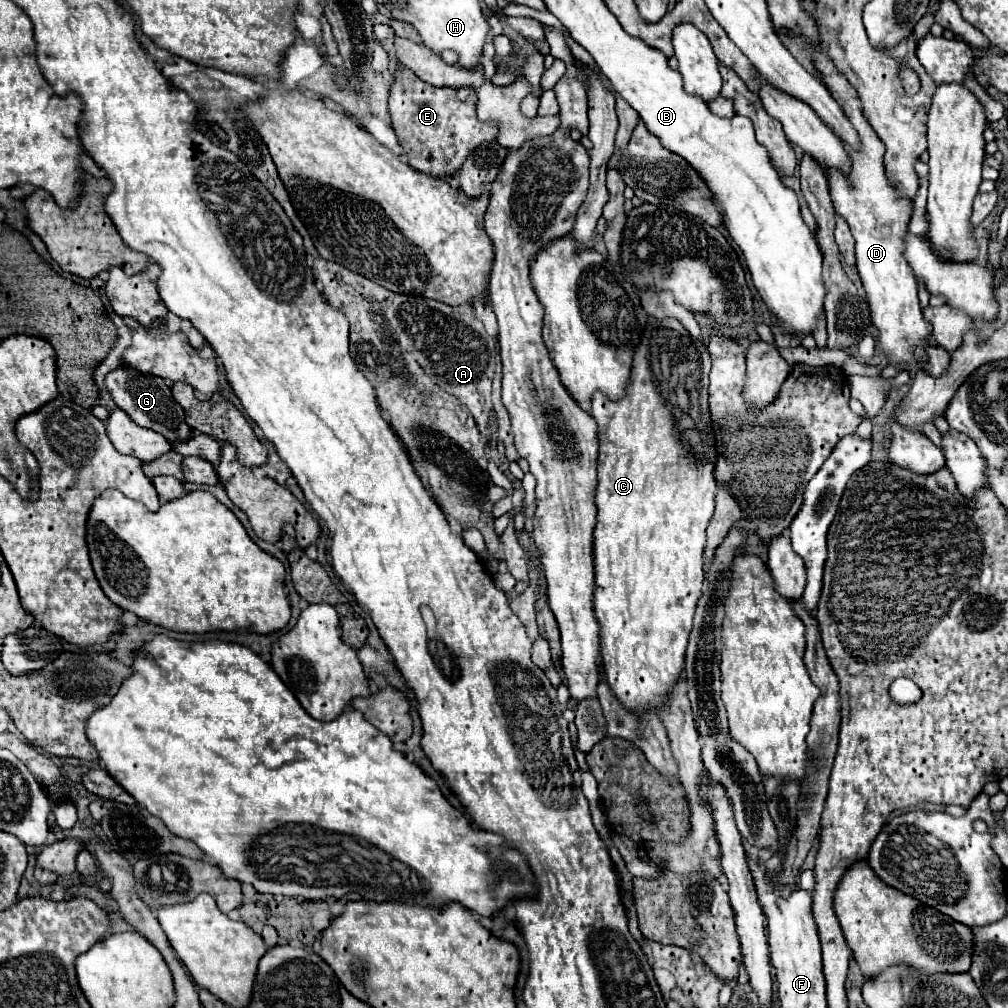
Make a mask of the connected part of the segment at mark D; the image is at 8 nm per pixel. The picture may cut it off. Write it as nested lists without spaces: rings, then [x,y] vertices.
[[[822,53],[812,63],[816,71],[822,75],[822,83],[838,101],[838,105],[842,107],[842,111],[846,113],[846,117],[850,119],[862,141],[860,149],[844,145],[852,163],[850,173],[842,173],[838,169],[826,169],[830,197],[834,201],[836,213],[846,219],[856,239],[856,267],[868,295],[872,323],[880,333],[878,341],[882,345],[882,351],[886,353],[886,357],[892,359],[892,363],[910,365],[910,361],[914,361],[916,355],[926,357],[924,345],[926,345],[926,335],[930,335],[930,323],[924,319],[918,303],[916,277],[914,271],[910,271],[910,265],[904,257],[904,237],[912,217],[912,205],[904,195],[900,195],[894,189],[894,185],[886,177],[882,161],[886,147],[866,121],[856,89],[848,85],[846,77],[834,67],[828,55]]]

